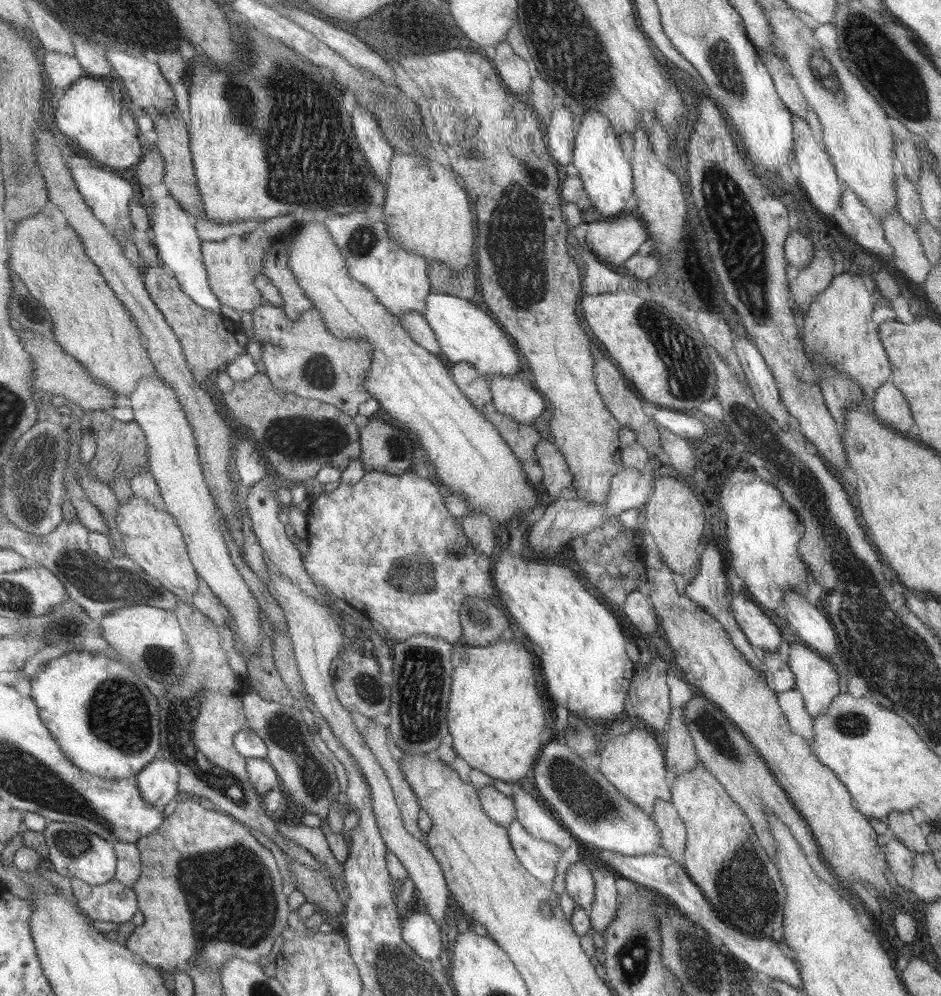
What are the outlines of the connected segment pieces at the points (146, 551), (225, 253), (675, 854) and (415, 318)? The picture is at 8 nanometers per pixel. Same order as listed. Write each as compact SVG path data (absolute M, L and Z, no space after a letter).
M131 496L125 504L117 508L117 526L125 540L125 554L143 568L149 576L159 578L165 588L181 598L193 598L199 590L197 570L193 568L193 560L189 554L189 544L179 530L179 522L167 510L155 510L143 496Z
M287 214L273 220L263 222L255 232L251 234L233 234L231 238L223 242L203 242L203 260L209 270L211 288L215 290L215 296L219 296L219 302L227 308L235 308L237 312L253 312L267 304L263 298L263 292L255 284L255 278L265 272L265 260L273 244L279 244L279 236L285 234L295 222L299 220L299 214Z
M659 800L653 818L661 826L663 854L677 860L677 862L681 862L681 856L687 852L689 828L687 828L685 820L681 818L677 806L673 802Z
M433 292L427 298L427 312L423 316L411 312L399 320L421 346L425 346L437 356L443 354L455 366L461 362L469 362L487 380L495 376L521 374L521 358L513 348L511 334L503 326L499 326L499 322L495 322L493 316L489 316L487 312L483 312L479 306L465 298Z

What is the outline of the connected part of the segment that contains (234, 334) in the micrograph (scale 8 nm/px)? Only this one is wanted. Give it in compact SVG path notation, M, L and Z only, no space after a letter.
M147 266L147 272L143 274L143 282L145 282L145 288L149 290L151 300L163 310L165 318L175 328L175 334L181 338L181 346L185 350L187 362L193 366L193 376L199 384L203 384L213 370L221 372L231 362L235 362L241 354L247 354L249 336L243 332L241 322L233 322L219 312L211 312L211 310L195 304L187 296L187 292L181 288L177 278L167 276L163 272L163 268Z

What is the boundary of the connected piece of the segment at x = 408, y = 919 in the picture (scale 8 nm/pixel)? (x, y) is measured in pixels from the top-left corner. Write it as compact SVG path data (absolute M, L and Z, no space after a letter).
M425 910L403 914L403 938L423 960L437 964L445 946L445 934L441 934L441 924L431 914Z

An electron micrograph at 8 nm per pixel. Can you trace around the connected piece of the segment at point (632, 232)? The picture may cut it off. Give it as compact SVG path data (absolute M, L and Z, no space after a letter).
M629 212L621 218L605 218L601 222L589 222L587 226L587 250L597 258L623 266L629 258L637 256L639 248L649 240L649 230L643 222Z

